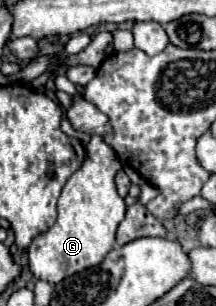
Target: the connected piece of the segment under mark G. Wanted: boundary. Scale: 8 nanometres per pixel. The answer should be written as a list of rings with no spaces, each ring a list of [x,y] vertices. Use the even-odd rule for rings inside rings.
[[[92,136],[86,146],[86,158],[82,166],[68,178],[58,198],[58,220],[46,232],[38,234],[30,248],[30,270],[38,280],[58,284],[60,280],[92,268],[104,260],[114,248],[114,236],[118,224],[124,220],[126,202],[116,192],[114,176],[120,170],[116,152],[100,138]]]

